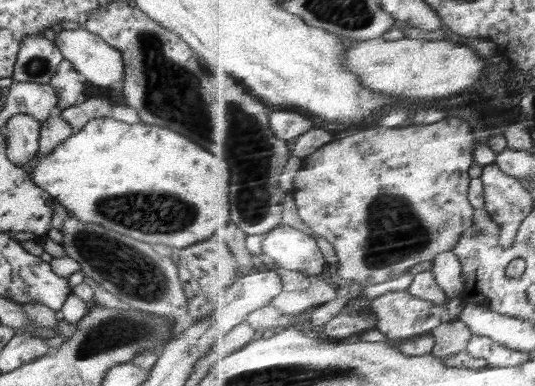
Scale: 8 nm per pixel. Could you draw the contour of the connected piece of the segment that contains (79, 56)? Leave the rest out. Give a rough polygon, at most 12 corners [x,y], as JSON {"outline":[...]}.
{"outline":[[85,28],[53,43],[85,81],[123,82],[120,51]]}

